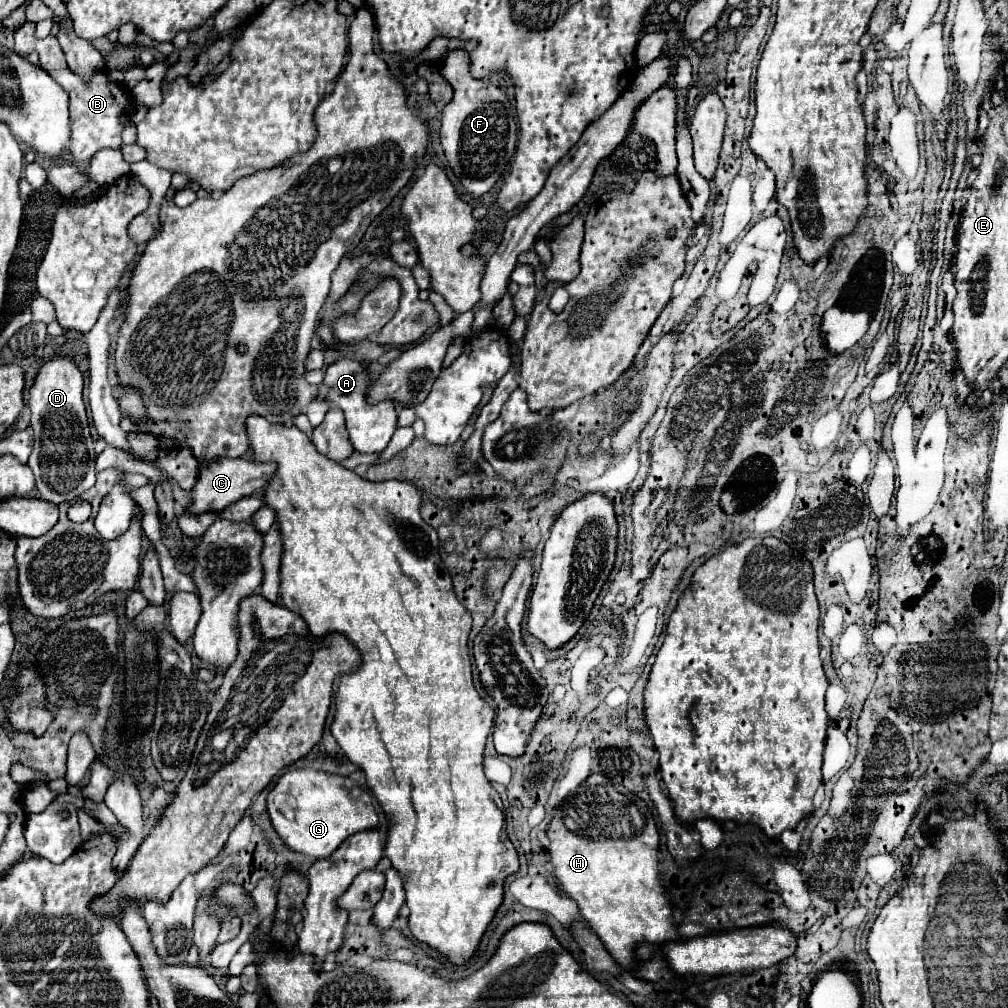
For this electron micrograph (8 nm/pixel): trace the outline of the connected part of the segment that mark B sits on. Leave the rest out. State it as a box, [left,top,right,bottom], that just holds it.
[15,22,133,164]

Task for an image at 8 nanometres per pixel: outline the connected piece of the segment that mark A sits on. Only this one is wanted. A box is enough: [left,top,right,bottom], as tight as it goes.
[315,358,397,452]

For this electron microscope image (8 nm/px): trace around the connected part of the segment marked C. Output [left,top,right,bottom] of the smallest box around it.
[185,458,275,516]

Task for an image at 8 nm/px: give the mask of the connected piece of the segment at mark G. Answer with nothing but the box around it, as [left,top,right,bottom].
[267,768,379,858]

